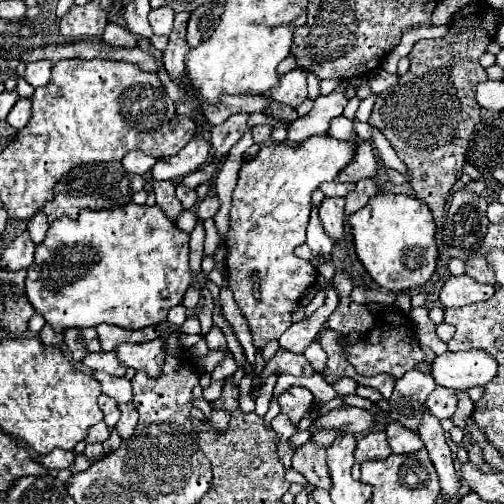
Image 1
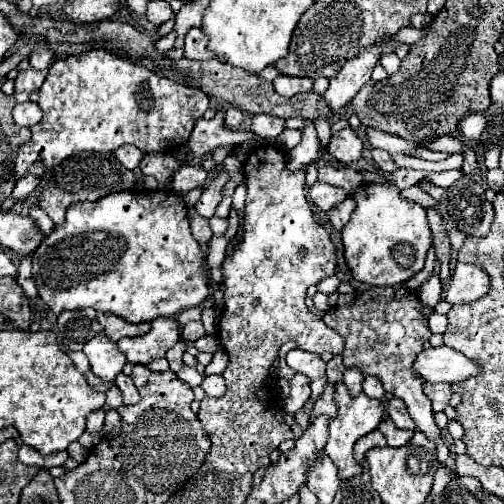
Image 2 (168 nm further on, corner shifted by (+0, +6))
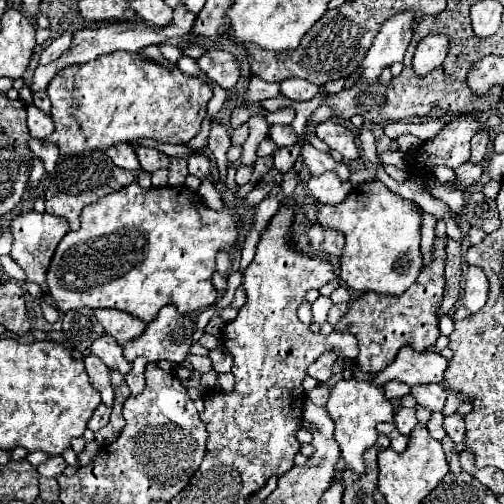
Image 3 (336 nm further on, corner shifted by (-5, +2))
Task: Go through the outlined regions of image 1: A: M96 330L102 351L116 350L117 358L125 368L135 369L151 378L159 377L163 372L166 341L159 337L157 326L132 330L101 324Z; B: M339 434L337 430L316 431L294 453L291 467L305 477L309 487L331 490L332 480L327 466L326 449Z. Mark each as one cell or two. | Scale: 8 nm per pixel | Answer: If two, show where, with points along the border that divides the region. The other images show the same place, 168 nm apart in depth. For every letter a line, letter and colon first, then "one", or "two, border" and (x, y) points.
A: two, border (159, 338), (137, 343), (125, 341), (116, 349)
B: one

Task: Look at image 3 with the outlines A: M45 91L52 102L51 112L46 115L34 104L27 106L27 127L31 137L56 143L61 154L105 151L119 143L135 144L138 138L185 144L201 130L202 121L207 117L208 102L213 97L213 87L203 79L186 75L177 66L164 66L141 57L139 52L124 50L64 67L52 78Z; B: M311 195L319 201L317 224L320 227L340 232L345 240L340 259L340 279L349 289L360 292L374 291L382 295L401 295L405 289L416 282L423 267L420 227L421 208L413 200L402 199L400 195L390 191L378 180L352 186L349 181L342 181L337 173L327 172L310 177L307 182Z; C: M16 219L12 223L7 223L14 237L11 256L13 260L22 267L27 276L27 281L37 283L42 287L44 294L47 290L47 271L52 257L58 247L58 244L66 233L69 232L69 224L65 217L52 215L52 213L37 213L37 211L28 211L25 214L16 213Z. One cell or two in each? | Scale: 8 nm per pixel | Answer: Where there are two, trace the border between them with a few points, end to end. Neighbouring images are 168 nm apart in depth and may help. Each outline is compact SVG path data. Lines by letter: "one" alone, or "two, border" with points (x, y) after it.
A: two, border (49, 114), (54, 123), (54, 129), (44, 139)
B: two, border (353, 186), (342, 200), (335, 203), (319, 204)
C: one

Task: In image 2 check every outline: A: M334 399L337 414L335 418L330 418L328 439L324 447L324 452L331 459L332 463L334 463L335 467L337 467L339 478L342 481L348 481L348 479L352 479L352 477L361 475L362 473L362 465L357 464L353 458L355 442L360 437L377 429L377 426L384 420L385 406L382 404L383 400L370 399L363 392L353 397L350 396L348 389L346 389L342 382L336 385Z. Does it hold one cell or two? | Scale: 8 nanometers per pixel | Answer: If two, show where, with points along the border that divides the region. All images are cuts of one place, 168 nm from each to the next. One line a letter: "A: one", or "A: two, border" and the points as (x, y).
A: one

